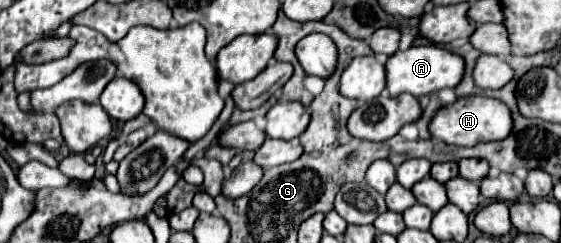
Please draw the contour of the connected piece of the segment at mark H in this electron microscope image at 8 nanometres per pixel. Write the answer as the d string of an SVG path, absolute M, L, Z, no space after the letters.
M476 95L476 97L460 97L454 103L440 107L436 111L436 115L432 117L428 129L430 129L432 137L436 137L448 145L474 147L484 141L498 141L502 137L508 137L510 125L512 125L510 111L506 109L506 105L502 101L484 97L484 95Z

